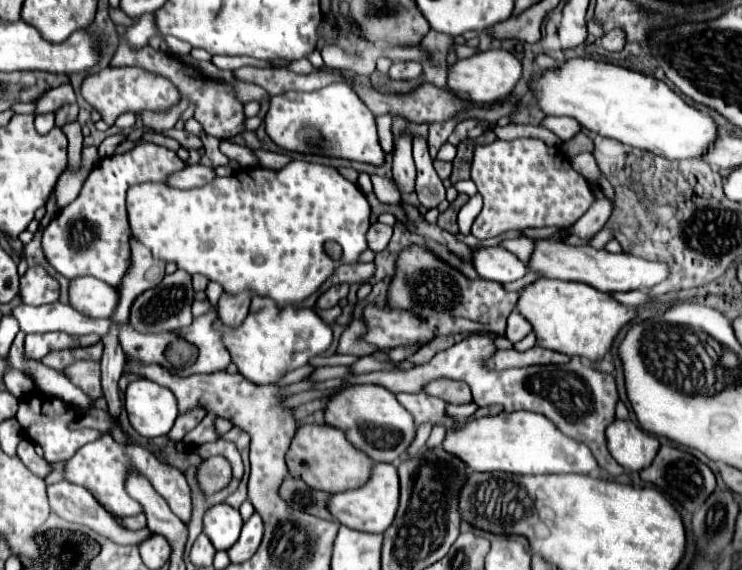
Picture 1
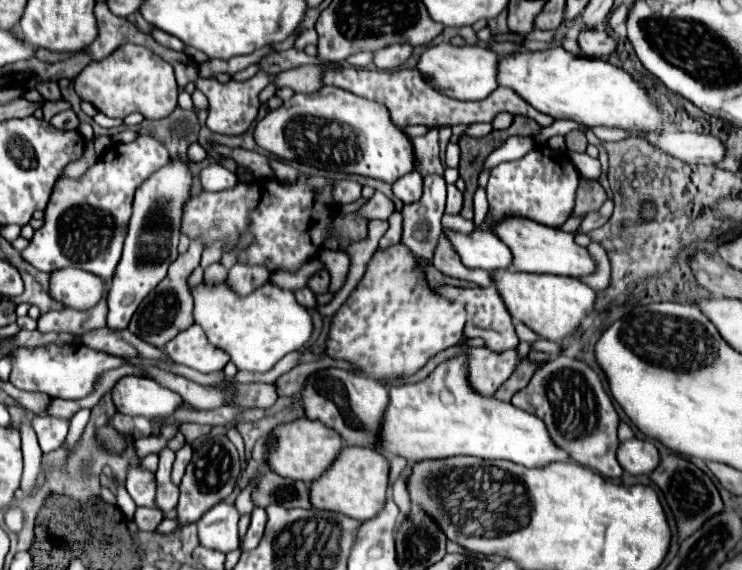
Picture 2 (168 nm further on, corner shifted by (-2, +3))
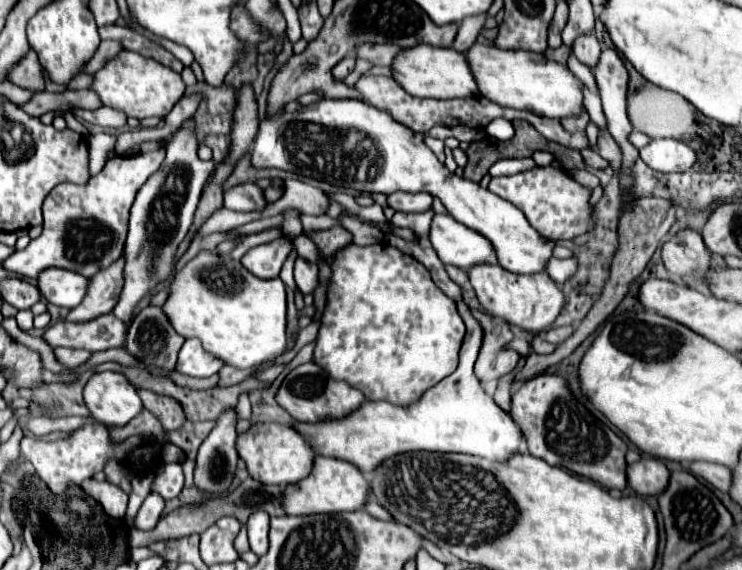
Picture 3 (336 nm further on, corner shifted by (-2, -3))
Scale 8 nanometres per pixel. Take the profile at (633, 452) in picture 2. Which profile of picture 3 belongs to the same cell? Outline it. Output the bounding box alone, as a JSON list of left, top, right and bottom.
[626,456,670,496]

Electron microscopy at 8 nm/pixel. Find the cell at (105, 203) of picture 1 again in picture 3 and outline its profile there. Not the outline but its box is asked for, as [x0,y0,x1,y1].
[4,150,164,278]

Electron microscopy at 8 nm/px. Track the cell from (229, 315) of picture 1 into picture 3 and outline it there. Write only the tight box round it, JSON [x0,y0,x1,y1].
[242,236,292,278]

